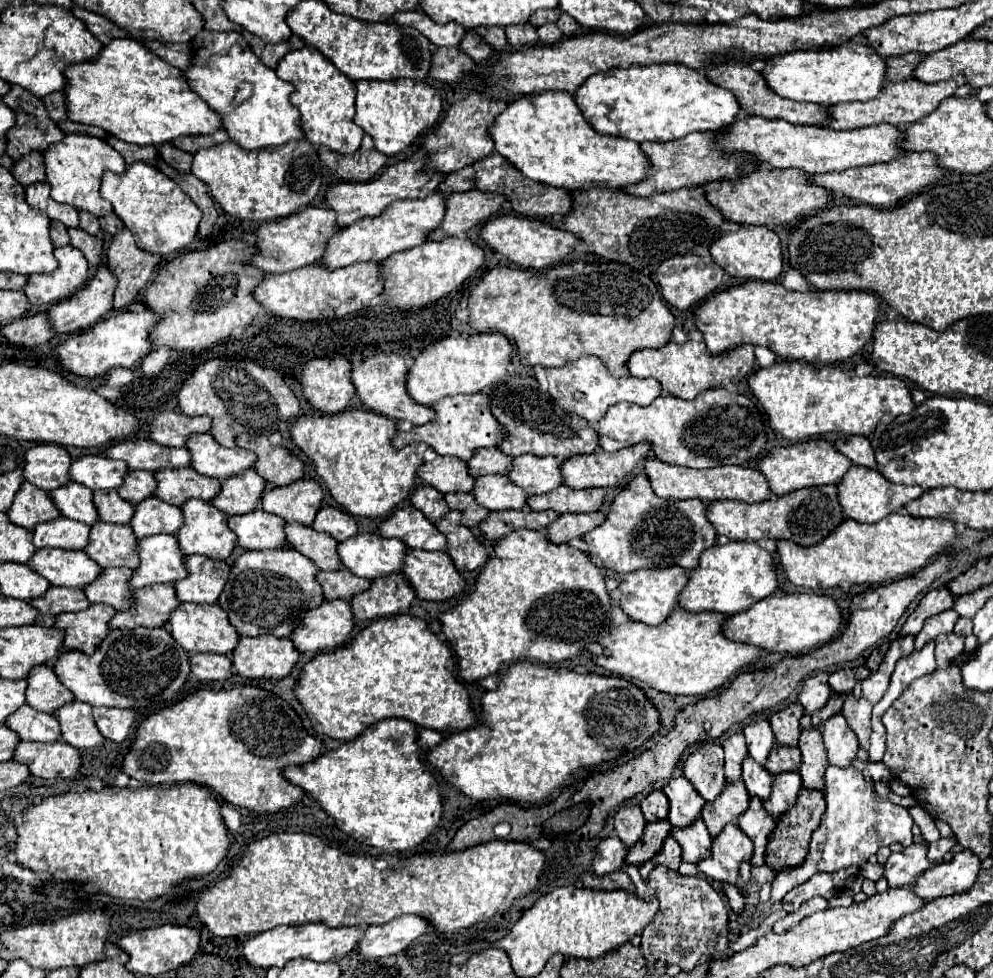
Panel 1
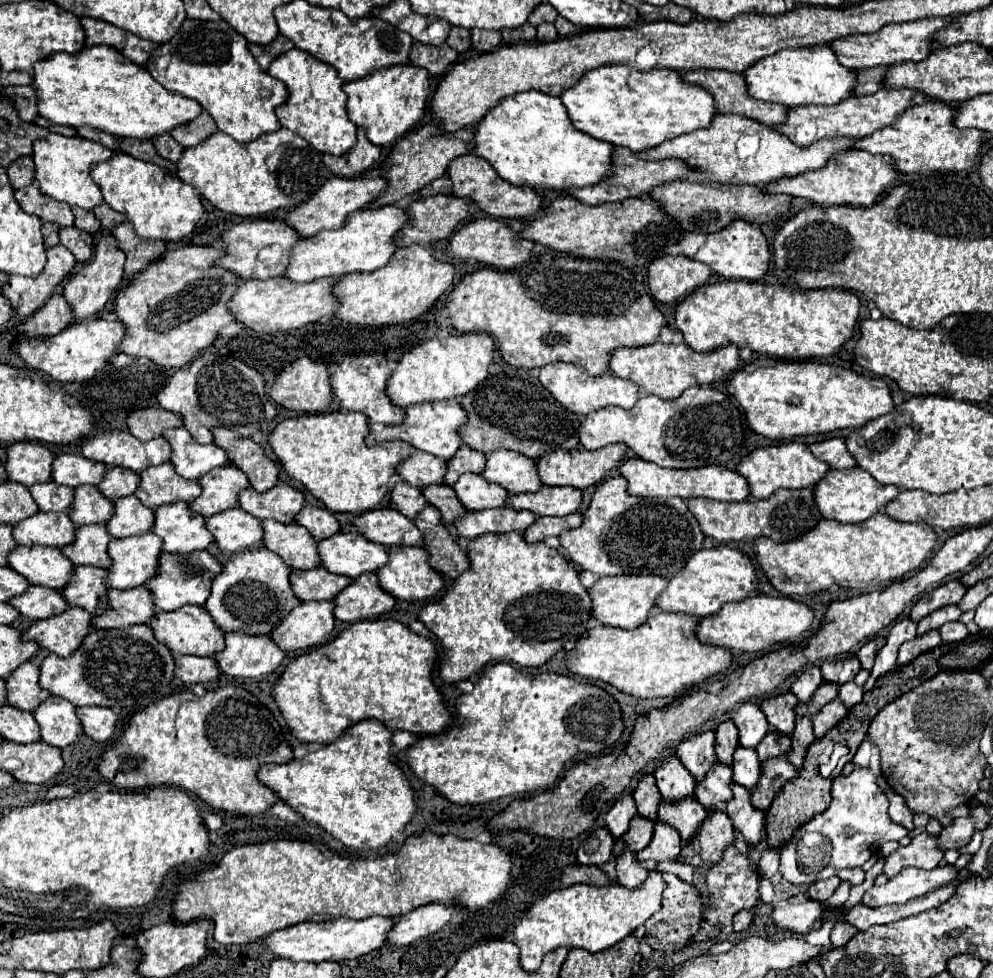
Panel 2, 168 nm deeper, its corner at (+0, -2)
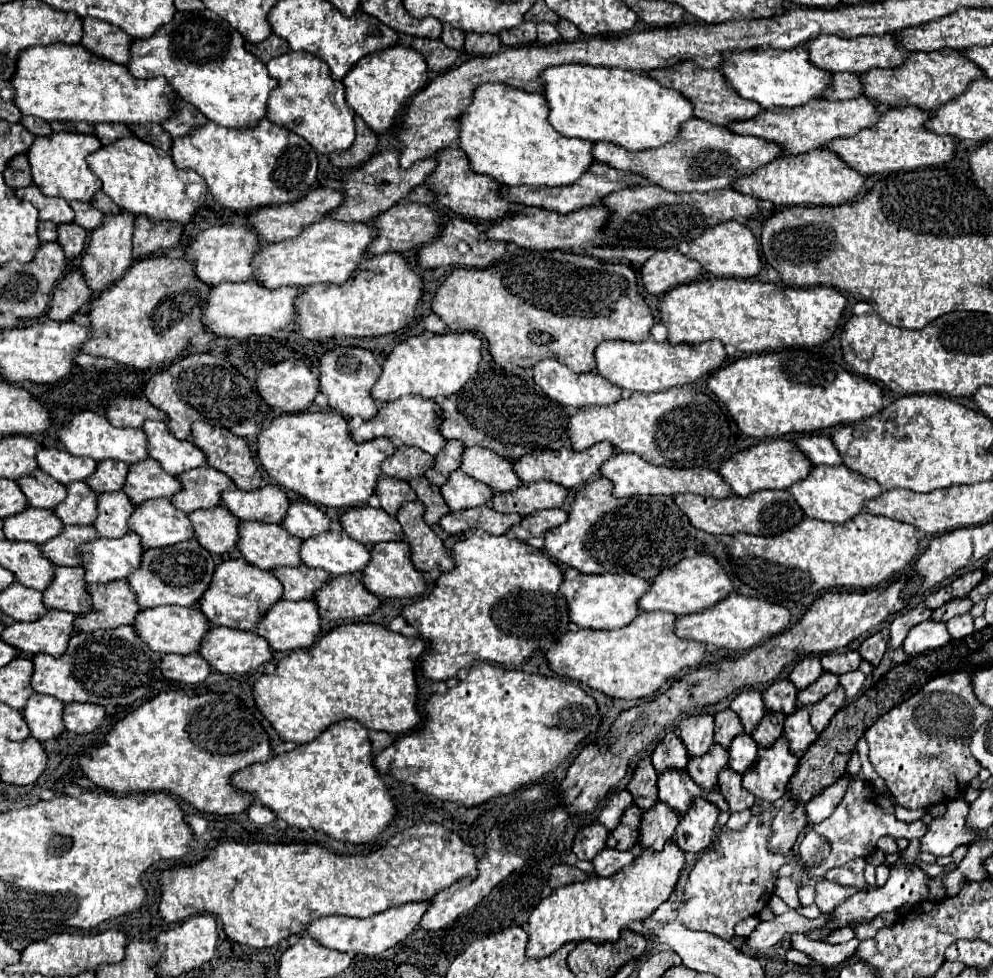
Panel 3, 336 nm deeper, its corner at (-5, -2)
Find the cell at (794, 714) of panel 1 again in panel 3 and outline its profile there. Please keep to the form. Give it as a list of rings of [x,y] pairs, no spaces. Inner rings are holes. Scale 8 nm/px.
[[[778,680],[764,690],[762,698],[770,712],[782,712],[788,716],[796,710],[796,694],[798,690],[794,688],[794,684],[790,684],[790,680]]]

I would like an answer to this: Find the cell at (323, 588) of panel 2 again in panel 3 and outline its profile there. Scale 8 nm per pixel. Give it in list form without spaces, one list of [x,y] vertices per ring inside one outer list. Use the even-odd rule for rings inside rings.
[[[304,564],[296,568],[274,568],[272,574],[282,582],[286,600],[314,600],[314,592],[322,588],[322,584],[328,584],[328,580],[332,578],[328,572],[306,568]]]

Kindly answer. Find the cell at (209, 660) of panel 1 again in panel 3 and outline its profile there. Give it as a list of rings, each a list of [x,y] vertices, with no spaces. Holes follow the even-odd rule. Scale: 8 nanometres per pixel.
[[[164,654],[162,656],[162,672],[170,682],[183,684],[200,684],[210,674],[210,664],[198,654]]]

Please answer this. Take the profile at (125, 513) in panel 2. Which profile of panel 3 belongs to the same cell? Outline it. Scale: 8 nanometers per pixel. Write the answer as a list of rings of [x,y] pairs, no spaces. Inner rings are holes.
[[[106,492],[98,496],[98,518],[94,528],[104,538],[122,538],[130,532],[128,520],[134,514],[130,498],[124,492]]]

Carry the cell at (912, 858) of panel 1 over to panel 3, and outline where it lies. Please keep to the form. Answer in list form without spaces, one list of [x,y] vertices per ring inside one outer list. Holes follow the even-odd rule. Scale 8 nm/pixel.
[[[964,798],[952,800],[942,818],[934,818],[928,826],[926,836],[920,838],[920,850],[940,856],[950,856],[954,848],[962,844],[970,844],[974,840],[974,832],[966,828],[968,802]]]

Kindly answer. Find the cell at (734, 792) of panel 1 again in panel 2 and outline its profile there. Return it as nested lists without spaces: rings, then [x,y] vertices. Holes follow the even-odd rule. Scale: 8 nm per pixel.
[[[717,762],[703,778],[703,782],[695,784],[695,798],[705,804],[709,810],[715,808],[715,804],[731,800],[731,788],[729,784],[733,782],[733,772],[731,766]]]

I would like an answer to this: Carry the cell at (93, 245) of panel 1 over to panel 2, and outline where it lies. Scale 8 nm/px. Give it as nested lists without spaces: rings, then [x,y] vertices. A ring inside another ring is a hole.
[[[75,226],[61,228],[59,230],[61,244],[75,256],[77,262],[87,262],[93,254],[93,236],[87,232],[81,232]]]

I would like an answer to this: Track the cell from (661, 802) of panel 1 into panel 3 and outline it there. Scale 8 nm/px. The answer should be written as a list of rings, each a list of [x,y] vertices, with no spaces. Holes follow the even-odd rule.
[[[650,758],[638,762],[638,768],[626,788],[634,796],[634,804],[644,812],[658,802],[658,772],[654,770]]]

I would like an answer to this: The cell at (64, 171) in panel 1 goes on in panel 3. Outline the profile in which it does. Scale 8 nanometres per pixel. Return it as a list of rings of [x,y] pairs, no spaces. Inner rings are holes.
[[[50,134],[50,136],[38,136],[34,144],[28,150],[28,160],[32,168],[32,178],[34,184],[42,190],[46,196],[56,196],[64,198],[68,202],[80,200],[80,202],[90,202],[94,194],[102,188],[98,176],[92,174],[92,170],[86,164],[86,156],[100,150],[102,144],[96,136],[92,134]]]

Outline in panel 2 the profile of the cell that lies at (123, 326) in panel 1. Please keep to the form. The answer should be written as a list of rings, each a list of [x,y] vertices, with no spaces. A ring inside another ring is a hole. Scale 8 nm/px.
[[[85,318],[69,324],[63,332],[49,338],[19,338],[17,354],[33,370],[41,370],[59,382],[83,382],[109,366],[109,358],[117,354],[117,344],[123,338],[123,324],[117,320]]]

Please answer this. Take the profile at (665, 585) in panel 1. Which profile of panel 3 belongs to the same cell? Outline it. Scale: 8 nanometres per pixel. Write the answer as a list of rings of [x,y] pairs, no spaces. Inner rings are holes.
[[[580,574],[576,580],[564,580],[560,592],[568,600],[570,620],[580,628],[594,628],[594,630],[614,630],[624,628],[638,616],[638,600],[644,596],[646,588],[650,588],[648,580],[630,574]]]

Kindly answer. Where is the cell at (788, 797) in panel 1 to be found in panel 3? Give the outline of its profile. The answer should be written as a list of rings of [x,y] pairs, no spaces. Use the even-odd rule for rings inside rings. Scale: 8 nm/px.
[[[780,738],[774,746],[758,750],[758,760],[742,776],[742,786],[758,800],[774,802],[784,796],[786,784],[796,772],[796,766],[798,758],[790,752],[786,738]]]

